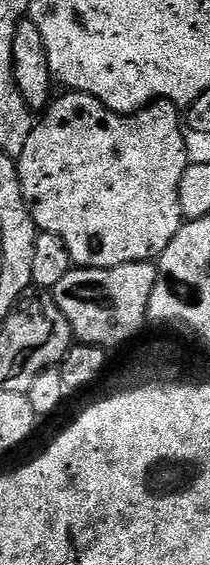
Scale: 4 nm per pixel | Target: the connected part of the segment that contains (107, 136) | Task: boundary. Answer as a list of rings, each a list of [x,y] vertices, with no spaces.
[[[66,92],[63,98],[55,97],[41,117],[35,121],[34,130],[28,136],[28,144],[24,144],[24,152],[16,160],[18,179],[22,185],[22,199],[30,209],[30,217],[34,219],[35,227],[43,234],[60,236],[60,240],[64,240],[64,244],[68,248],[71,263],[84,270],[116,268],[120,264],[157,259],[166,251],[168,244],[172,244],[176,232],[184,225],[180,208],[180,176],[184,176],[186,167],[192,161],[191,155],[186,155],[185,137],[187,138],[187,135],[184,133],[184,122],[180,117],[179,107],[175,106],[173,102],[159,100],[151,102],[145,110],[140,110],[137,114],[118,114],[91,94]]]

